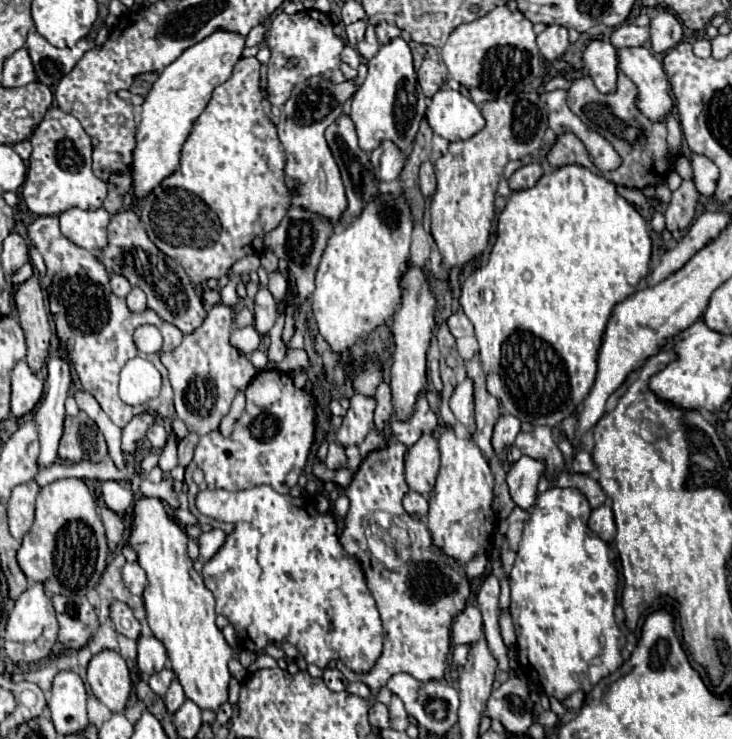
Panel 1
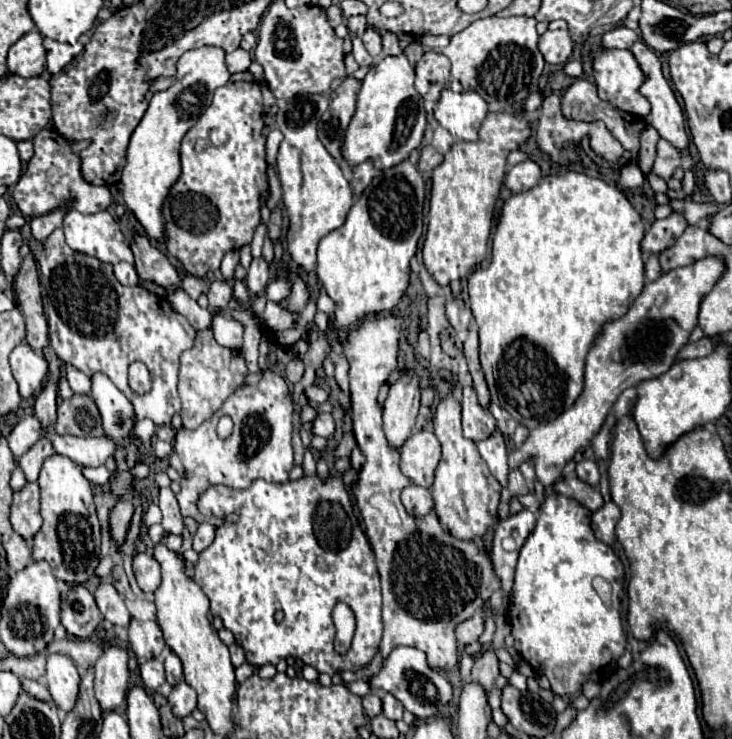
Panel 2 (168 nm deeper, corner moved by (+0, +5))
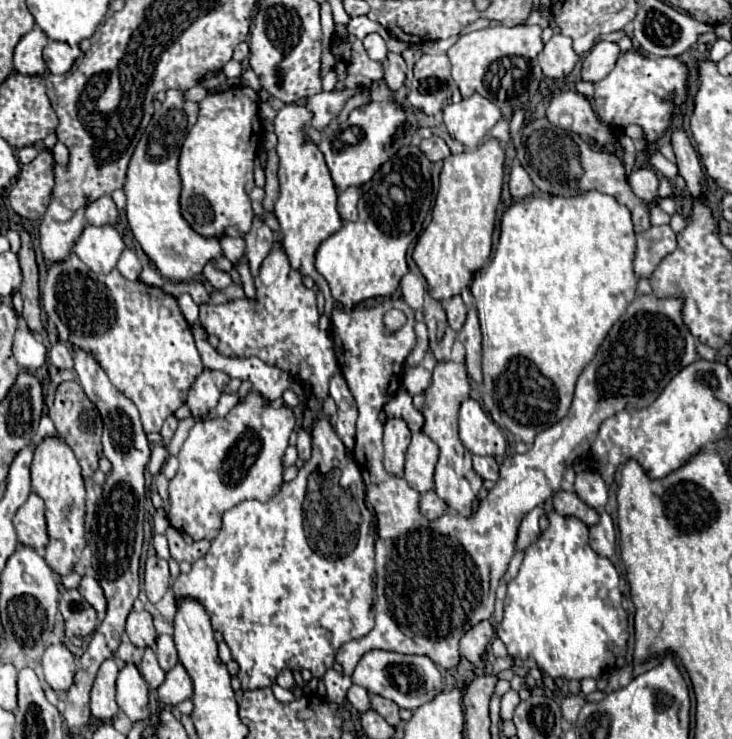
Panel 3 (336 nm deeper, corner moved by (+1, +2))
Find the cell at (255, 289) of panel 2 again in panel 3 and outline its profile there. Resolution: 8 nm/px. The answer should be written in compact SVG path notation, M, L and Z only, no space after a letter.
M255 216L251 230L243 234L243 240L245 240L245 256L249 260L251 274L257 274L257 266L261 266L265 254L269 254L269 246L273 246L275 234L261 218Z

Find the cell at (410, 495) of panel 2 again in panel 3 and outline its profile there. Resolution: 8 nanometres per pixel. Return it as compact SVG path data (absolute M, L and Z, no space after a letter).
M429 490L423 494L421 498L421 514L429 520L435 520L435 518L441 518L445 516L449 510L445 506L445 502L435 494L435 490Z

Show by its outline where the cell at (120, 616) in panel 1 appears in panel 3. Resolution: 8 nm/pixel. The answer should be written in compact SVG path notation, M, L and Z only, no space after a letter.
M81 576L81 584L77 590L97 610L97 614L105 614L105 596L93 576Z

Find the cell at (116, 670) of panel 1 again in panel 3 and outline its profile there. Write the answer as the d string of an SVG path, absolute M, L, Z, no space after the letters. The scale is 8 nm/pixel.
M105 660L101 664L91 690L91 716L99 720L111 720L119 712L119 706L115 702L117 674L119 666L115 664L115 660Z

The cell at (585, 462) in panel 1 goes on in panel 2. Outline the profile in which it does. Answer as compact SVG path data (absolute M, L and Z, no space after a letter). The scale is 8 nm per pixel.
M584 459L576 465L576 475L586 481L588 485L598 485L598 479L600 479L600 473L598 473L598 465L596 461L592 459Z

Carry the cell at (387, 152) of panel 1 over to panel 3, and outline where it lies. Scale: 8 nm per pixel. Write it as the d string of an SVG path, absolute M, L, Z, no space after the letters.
M345 190L345 194L339 194L337 210L339 210L343 222L355 222L357 220L357 200L359 200L357 190Z

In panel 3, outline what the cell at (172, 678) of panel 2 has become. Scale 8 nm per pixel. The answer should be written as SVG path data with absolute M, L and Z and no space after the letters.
M161 634L161 636L157 636L157 660L159 660L159 666L167 672L167 670L171 670L177 662L179 662L179 658L177 658L177 648L175 648L175 644L173 644L173 638L171 636L165 636L165 634Z

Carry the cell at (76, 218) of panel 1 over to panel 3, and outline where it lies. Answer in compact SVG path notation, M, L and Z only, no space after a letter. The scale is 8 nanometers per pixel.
M87 224L73 252L97 274L109 274L117 262L125 242L113 226L91 226Z

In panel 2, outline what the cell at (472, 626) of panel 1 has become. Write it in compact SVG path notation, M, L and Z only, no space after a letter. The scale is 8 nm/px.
M476 611L470 619L462 621L458 627L456 627L456 639L460 645L470 645L470 643L476 643L478 637L482 635L484 631L484 611Z

